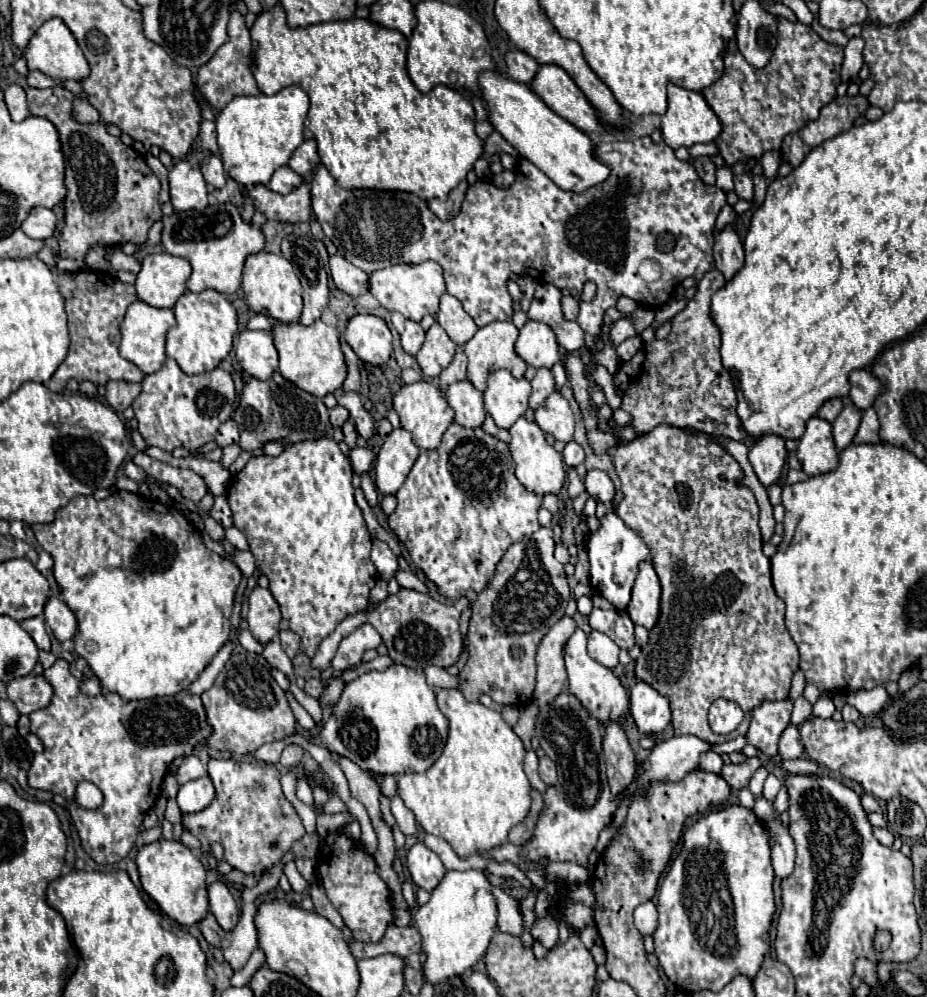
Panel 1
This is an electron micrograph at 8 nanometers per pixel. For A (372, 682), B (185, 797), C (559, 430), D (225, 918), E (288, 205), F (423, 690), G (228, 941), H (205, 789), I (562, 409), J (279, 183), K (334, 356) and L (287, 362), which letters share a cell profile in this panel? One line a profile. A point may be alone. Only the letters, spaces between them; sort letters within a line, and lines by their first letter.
A F
B H
C I
D
E
G
J
K L

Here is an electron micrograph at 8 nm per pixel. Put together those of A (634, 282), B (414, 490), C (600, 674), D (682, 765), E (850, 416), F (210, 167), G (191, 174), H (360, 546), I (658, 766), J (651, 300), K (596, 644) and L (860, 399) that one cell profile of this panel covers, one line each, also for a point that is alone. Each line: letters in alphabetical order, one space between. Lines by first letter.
A J
B
C
D I
E
F
G
H
K
L

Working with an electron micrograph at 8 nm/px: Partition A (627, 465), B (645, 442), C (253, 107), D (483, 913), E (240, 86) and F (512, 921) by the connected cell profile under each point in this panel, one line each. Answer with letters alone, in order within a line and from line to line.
A B
C
D
E
F

